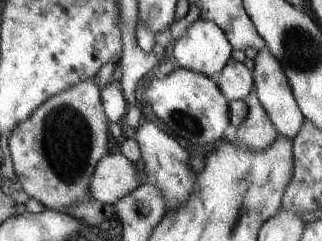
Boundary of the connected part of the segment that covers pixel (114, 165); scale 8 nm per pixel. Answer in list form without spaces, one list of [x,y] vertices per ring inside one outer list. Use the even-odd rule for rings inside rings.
[[[121,153],[107,155],[93,171],[90,193],[93,200],[113,205],[139,185],[147,184],[146,176],[145,169],[137,170],[135,163]]]

